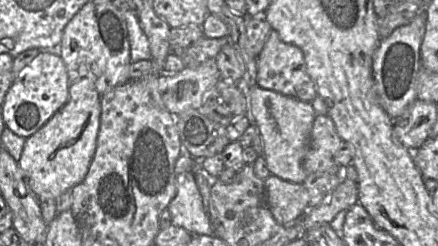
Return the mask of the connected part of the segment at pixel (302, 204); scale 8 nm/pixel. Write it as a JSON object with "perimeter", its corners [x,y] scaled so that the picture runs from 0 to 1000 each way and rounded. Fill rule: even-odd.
{"perimeter":[[[619,711],[603,732],[603,764],[616,858],[639,915],[667,915],[660,907],[687,886],[705,850],[705,789],[692,748],[655,740]]]}

